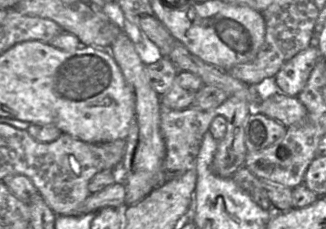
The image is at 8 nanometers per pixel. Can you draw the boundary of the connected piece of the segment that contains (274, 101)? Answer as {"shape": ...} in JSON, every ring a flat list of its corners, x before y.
{"shape":[[282,93,274,94,265,100,260,101,258,109,254,111,259,111,261,114,277,120,285,127,301,122,307,114,305,106,298,100,297,97,290,97]]}

